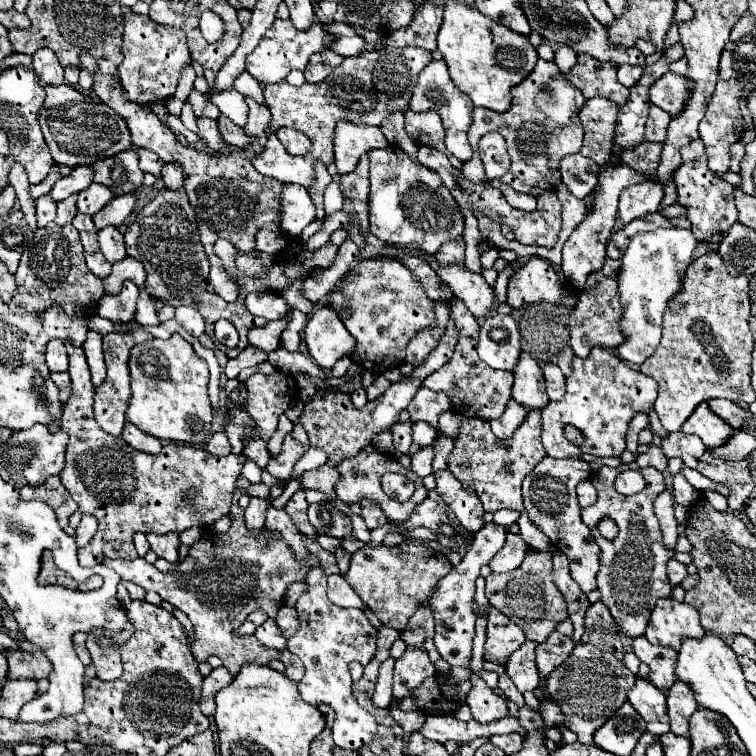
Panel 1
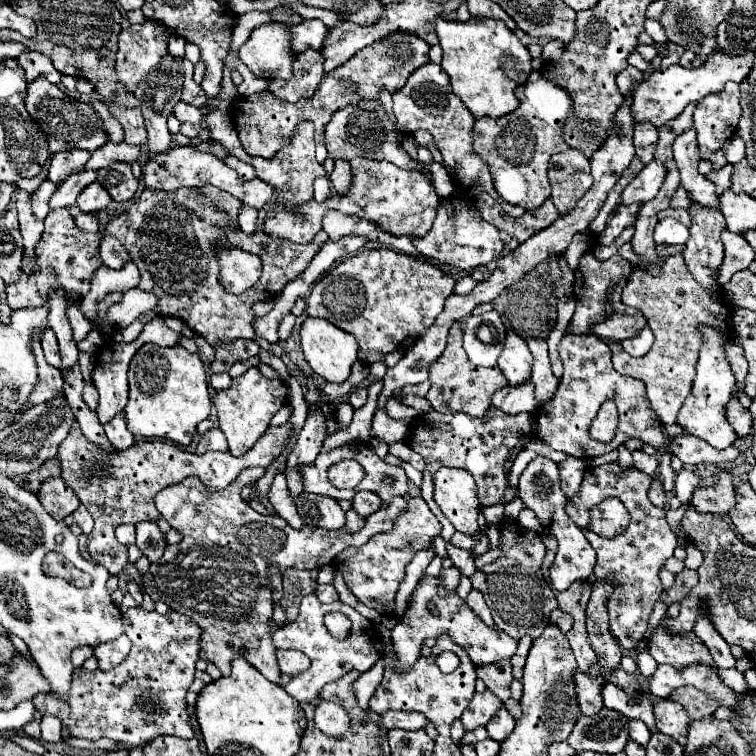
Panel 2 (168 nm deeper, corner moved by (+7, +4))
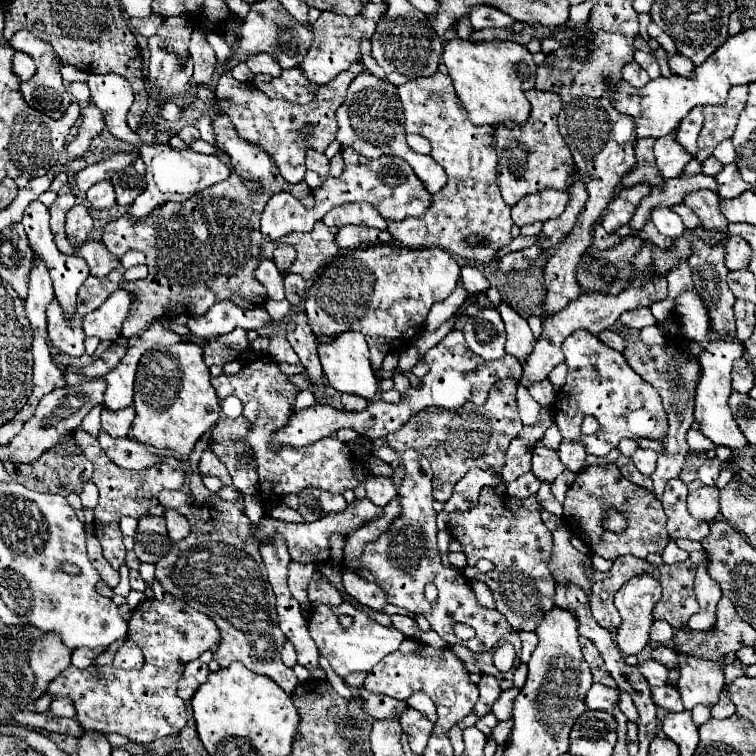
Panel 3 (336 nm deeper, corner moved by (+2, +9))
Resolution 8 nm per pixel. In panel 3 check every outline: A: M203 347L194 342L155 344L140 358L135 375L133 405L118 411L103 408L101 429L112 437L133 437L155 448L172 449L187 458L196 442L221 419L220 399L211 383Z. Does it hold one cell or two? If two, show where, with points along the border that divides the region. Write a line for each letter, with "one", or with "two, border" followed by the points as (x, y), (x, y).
A: two, border (133, 405), (134, 416), (130, 426), (130, 435)

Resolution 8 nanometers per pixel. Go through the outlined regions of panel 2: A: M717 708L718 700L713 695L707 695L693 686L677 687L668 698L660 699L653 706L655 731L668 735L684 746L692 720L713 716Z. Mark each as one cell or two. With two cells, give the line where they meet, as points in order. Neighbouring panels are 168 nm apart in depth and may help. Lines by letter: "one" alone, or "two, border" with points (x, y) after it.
A: two, border (667, 698), (678, 702), (692, 719)

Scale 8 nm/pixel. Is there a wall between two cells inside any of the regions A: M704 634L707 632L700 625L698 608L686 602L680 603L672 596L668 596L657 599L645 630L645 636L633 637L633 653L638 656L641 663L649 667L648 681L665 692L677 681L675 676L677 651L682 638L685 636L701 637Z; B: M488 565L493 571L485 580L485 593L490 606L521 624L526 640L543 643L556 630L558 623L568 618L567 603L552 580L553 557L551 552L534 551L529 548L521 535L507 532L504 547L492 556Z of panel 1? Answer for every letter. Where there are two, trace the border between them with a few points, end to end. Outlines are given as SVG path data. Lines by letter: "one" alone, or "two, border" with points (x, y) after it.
A: two, border (644, 637), (653, 643), (671, 646), (676, 652)
B: two, border (529, 548), (517, 567), (510, 571), (493, 572)

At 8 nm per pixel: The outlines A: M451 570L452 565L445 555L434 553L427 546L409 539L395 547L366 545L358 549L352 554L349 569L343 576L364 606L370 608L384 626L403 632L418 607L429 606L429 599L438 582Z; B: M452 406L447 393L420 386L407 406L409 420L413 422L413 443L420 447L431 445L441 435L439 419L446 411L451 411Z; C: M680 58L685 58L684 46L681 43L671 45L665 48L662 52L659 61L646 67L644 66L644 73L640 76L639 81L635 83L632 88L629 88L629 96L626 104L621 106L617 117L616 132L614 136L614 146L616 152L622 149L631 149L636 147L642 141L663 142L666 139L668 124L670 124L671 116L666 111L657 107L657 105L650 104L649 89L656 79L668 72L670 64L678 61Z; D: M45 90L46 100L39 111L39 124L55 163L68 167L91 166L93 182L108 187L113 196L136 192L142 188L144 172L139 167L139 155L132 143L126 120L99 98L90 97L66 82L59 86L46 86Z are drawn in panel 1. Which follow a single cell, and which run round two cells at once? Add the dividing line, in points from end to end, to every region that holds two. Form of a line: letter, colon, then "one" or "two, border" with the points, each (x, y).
A: one
B: two, border (413, 422), (427, 422), (437, 435)
C: two, border (651, 104), (648, 108), (644, 124), (645, 139)
D: two, border (134, 148), (127, 148), (118, 151), (114, 155), (102, 157), (92, 166)

